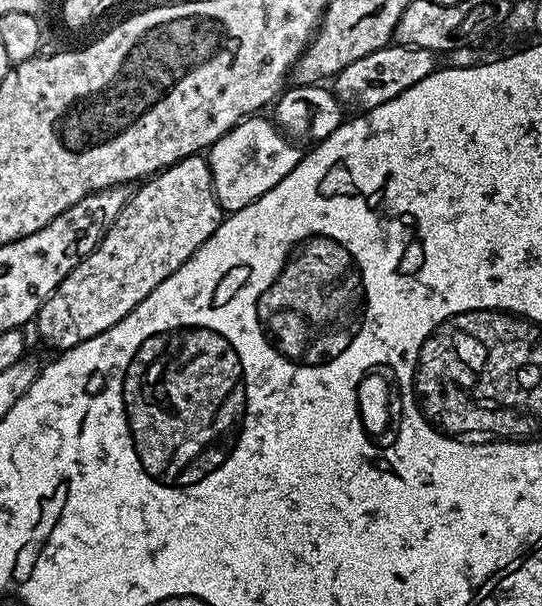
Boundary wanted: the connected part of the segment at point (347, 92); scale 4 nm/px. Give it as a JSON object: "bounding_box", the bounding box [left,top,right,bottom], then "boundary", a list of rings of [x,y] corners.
{"bounding_box":[331,44,438,111],"boundary":[[[390,44],[363,56],[363,60],[355,60],[355,64],[347,64],[347,68],[332,79],[331,89],[346,111],[374,110],[379,104],[387,104],[387,100],[395,100],[395,96],[407,92],[407,88],[419,84],[419,80],[431,76],[438,69],[437,58],[438,55],[431,50]]]}

